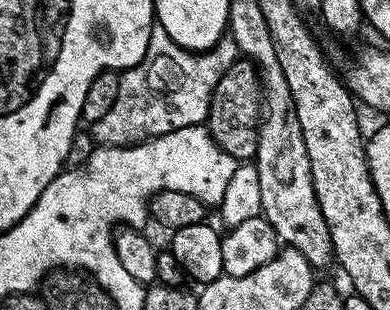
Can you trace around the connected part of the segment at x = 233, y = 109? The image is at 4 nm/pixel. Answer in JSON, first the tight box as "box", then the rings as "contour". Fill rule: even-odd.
{"box":[206,60,262,160],"contour":[[[237,60],[214,88],[206,125],[212,138],[231,158],[248,160],[255,155],[262,117],[258,101],[261,94],[257,67],[248,60]]]}

